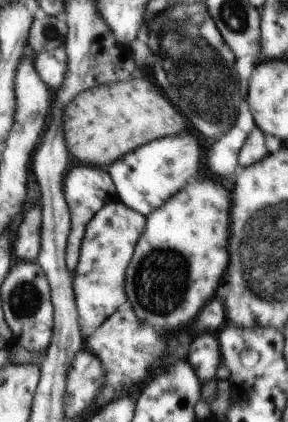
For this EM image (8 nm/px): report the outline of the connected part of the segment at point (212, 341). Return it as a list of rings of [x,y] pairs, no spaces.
[[[203,332],[194,336],[186,358],[202,383],[215,379],[217,369],[223,364],[217,335]]]

